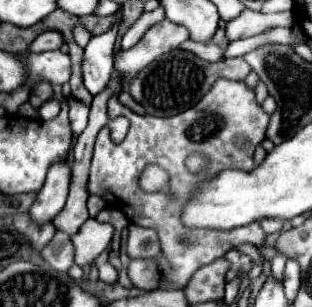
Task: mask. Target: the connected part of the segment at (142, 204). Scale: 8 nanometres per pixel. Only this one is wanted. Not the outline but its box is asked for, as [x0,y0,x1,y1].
[87,78,269,290]

